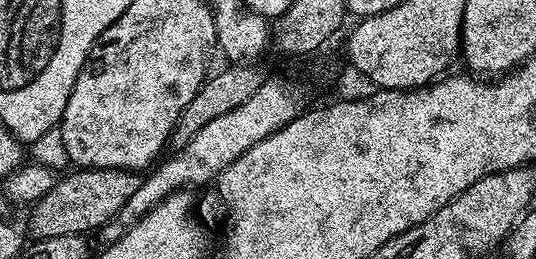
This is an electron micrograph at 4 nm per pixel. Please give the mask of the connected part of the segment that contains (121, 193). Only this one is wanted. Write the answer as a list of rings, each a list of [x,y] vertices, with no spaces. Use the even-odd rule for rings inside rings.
[[[73,169],[65,173],[62,180],[46,196],[42,196],[36,210],[36,238],[49,238],[55,234],[83,234],[99,231],[101,226],[118,216],[122,208],[134,196],[141,175],[135,170],[85,170]],[[65,177],[65,178],[64,178]]]

